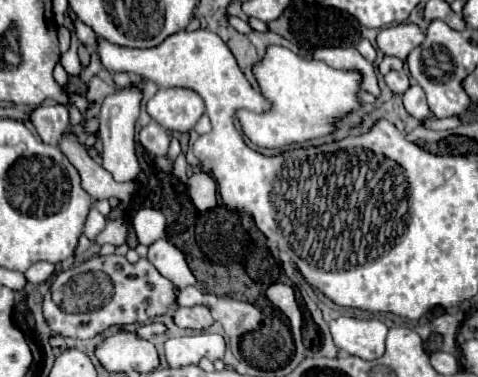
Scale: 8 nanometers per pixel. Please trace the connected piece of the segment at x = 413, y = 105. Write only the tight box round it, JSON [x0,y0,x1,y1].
[403,84,429,118]

